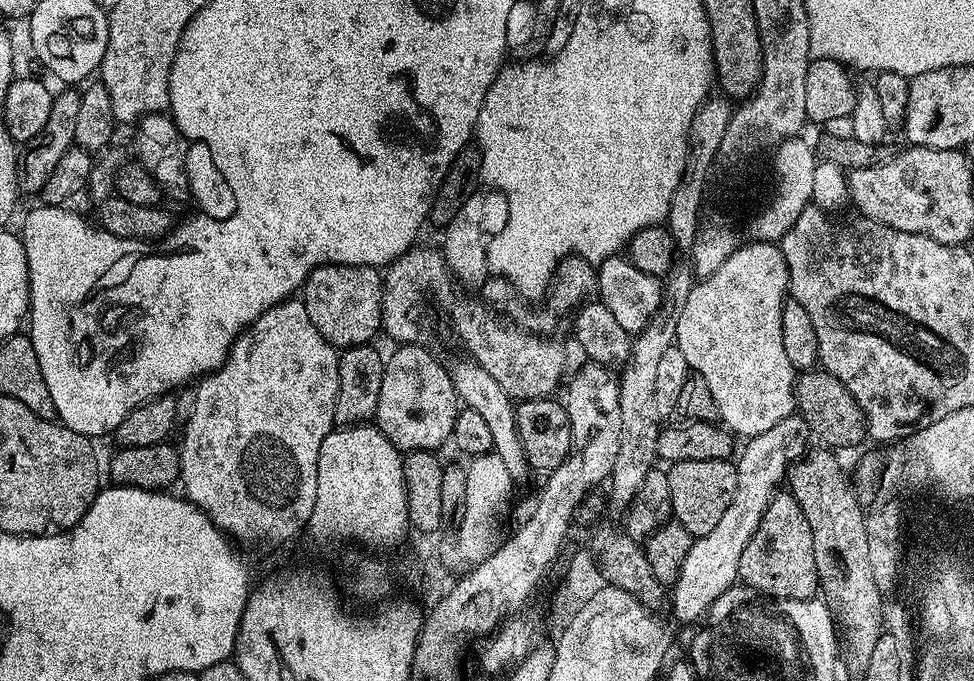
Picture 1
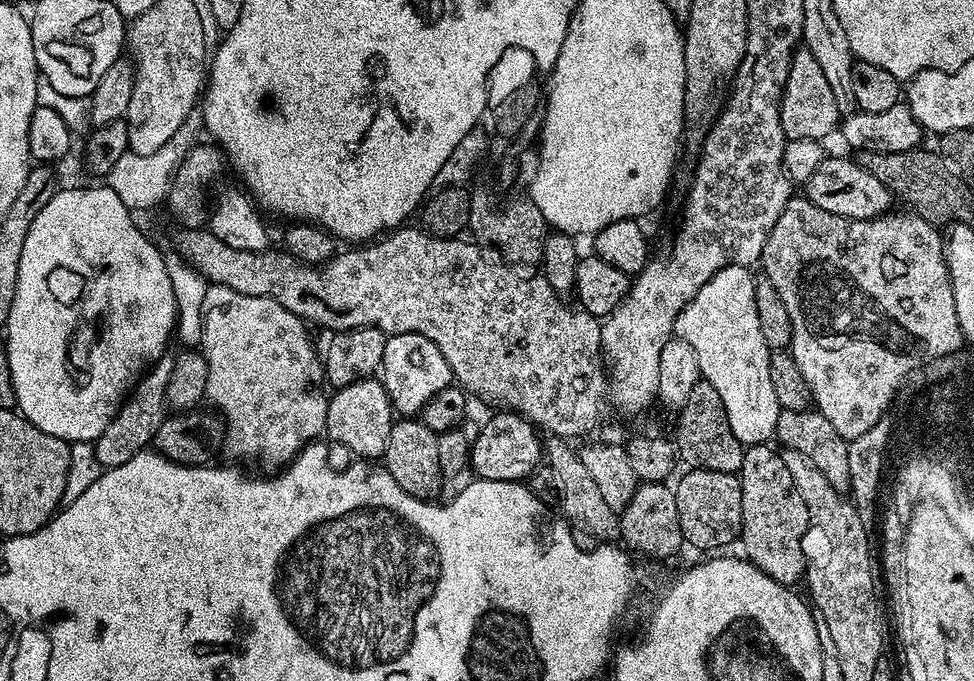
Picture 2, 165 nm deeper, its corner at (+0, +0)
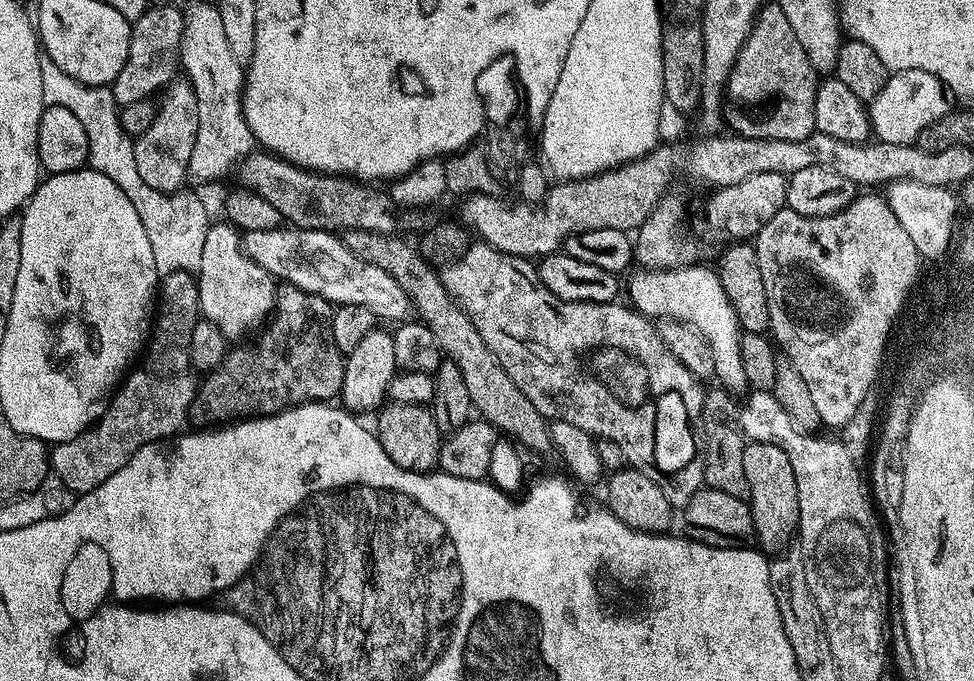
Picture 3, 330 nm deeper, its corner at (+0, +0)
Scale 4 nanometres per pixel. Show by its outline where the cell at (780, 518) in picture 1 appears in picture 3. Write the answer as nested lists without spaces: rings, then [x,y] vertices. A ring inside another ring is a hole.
[[[757,440],[745,443],[742,466],[748,483],[748,500],[759,547],[765,553],[779,554],[793,543],[800,524],[798,482],[794,478],[794,466],[790,466],[790,458],[786,458],[777,444]]]

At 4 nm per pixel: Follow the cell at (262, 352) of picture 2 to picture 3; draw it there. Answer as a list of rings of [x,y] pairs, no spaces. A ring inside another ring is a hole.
[[[212,222],[206,234],[206,242],[202,249],[201,264],[196,276],[198,282],[198,298],[203,319],[214,322],[229,341],[236,342],[247,332],[255,333],[271,317],[276,307],[277,281],[254,258],[248,256],[244,249],[241,233],[227,222]]]

